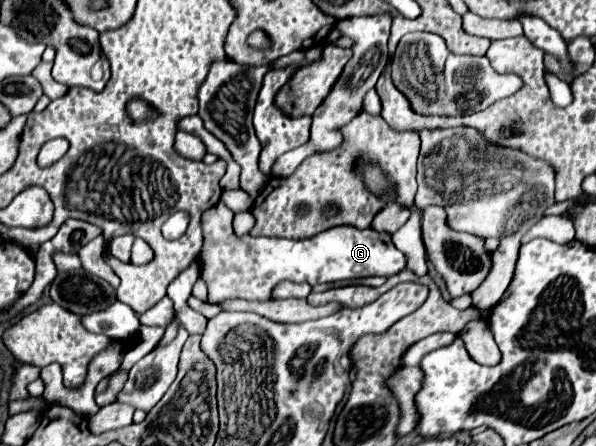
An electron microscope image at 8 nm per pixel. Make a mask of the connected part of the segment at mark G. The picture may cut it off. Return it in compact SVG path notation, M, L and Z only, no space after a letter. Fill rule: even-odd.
M218 203L202 215L204 245L202 245L202 279L208 285L210 305L224 299L270 299L272 289L280 281L294 283L332 283L360 277L392 277L406 269L406 255L400 253L394 243L386 243L380 233L372 229L332 227L310 239L254 239L244 235L238 239L232 229L232 211Z

